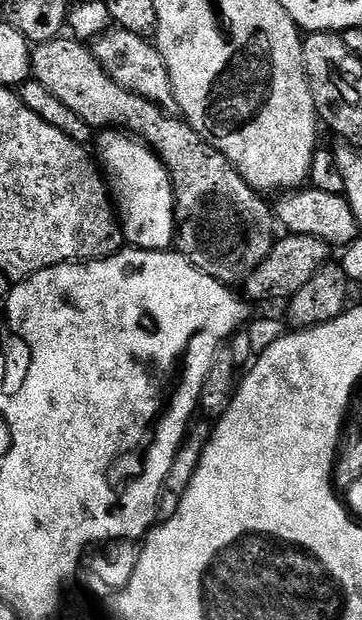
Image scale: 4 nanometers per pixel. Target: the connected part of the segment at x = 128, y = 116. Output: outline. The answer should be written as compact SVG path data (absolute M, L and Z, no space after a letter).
M60 35L51 41L40 41L31 51L31 75L34 81L46 87L69 111L81 115L85 123L95 131L117 129L130 133L132 137L143 142L159 156L159 161L167 168L171 176L171 186L175 192L175 245L180 255L205 275L224 283L242 282L269 255L277 240L277 218L270 204L266 205L264 194L259 193L193 127L168 110L162 109L157 103L113 83L109 75L95 59L95 54L84 42L76 41L70 35Z

